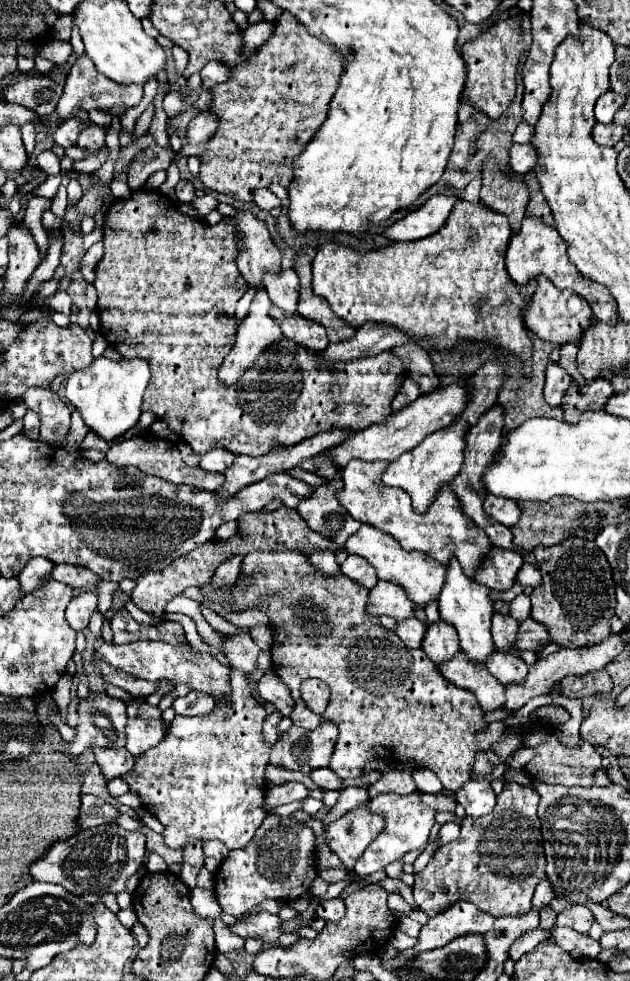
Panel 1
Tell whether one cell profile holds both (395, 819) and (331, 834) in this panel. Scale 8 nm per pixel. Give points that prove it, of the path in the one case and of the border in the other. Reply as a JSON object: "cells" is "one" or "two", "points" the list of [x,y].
{"cells":"two","points":[[353,870],[356,861],[362,856],[366,847],[376,839],[385,827],[384,816],[376,813],[369,806],[369,801]]}

